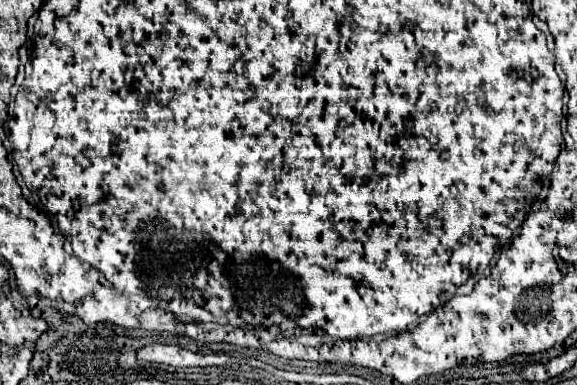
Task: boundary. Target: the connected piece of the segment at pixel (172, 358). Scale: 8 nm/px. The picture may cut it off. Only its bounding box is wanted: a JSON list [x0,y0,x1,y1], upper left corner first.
[136,343,214,367]

